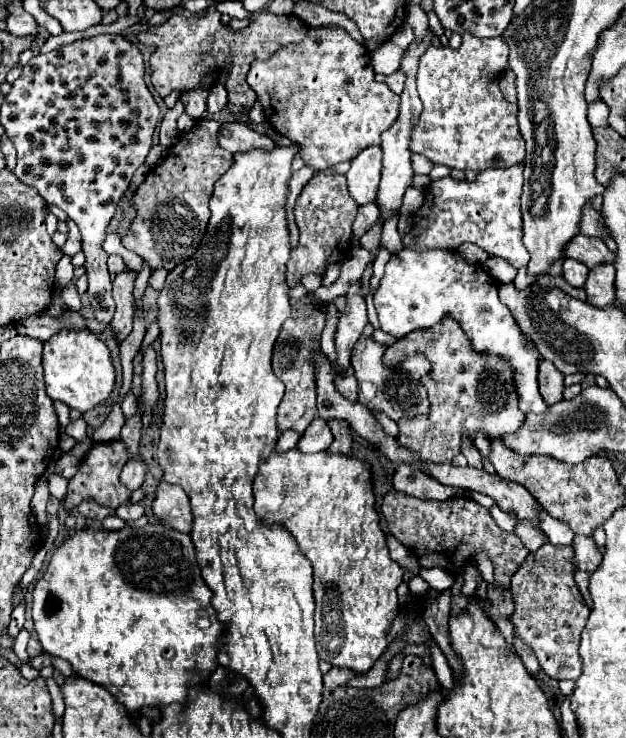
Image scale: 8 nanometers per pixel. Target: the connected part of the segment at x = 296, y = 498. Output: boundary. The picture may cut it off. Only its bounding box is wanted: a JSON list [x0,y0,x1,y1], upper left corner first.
[253,449,405,673]

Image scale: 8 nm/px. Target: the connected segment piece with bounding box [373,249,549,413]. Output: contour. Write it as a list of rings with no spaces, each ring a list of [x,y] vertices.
[[[403,249],[391,255],[373,301],[379,313],[381,329],[395,337],[405,337],[419,327],[433,327],[445,315],[451,315],[467,333],[469,343],[477,353],[487,357],[501,357],[511,365],[513,383],[523,413],[545,413],[549,409],[543,403],[537,387],[541,355],[513,323],[509,309],[499,301],[497,283],[481,265],[467,263],[457,251],[429,249],[417,253]]]

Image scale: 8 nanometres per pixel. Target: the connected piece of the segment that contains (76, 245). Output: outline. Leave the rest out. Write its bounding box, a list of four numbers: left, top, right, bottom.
[60,220,82,256]

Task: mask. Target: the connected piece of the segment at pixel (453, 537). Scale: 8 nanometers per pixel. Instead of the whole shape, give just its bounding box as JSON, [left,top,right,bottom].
[381,491,529,619]

